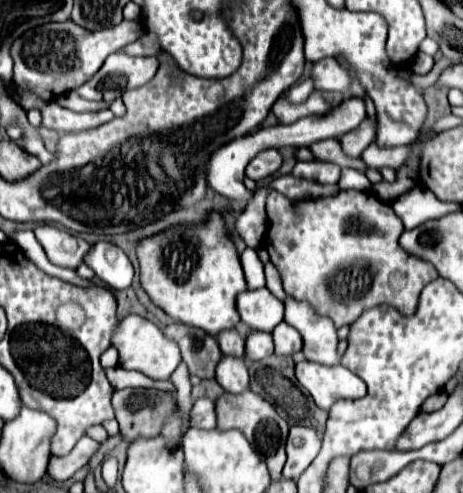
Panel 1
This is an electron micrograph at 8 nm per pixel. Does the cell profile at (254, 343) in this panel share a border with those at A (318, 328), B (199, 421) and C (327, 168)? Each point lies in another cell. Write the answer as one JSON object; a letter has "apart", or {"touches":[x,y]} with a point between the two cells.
{"A":"apart","B":"apart","C":"apart"}

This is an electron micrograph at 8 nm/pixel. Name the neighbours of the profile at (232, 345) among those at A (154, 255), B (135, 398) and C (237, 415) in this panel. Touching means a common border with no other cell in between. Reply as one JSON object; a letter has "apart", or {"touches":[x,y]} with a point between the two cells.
{"A":{"touches":[227,329]},"B":"apart","C":"apart"}

